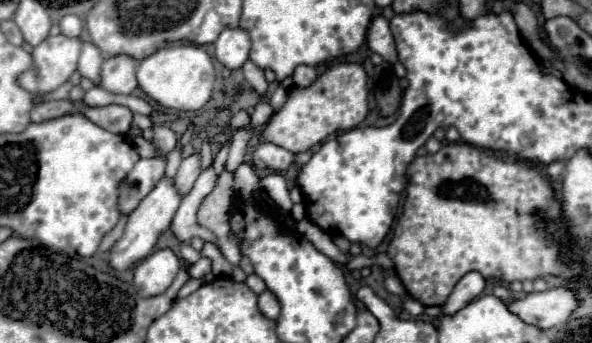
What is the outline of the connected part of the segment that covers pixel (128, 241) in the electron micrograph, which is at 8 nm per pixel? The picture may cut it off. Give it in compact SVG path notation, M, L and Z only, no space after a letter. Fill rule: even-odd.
M162 179L150 193L148 197L144 197L144 201L138 205L138 209L128 217L126 221L126 227L124 227L124 233L122 237L112 245L110 249L110 257L108 257L108 265L116 271L126 271L128 267L140 263L142 259L146 259L152 251L154 251L154 245L156 241L160 239L160 235L170 227L172 223L172 217L180 205L182 197L176 193L176 187L174 187L174 181L172 179Z

